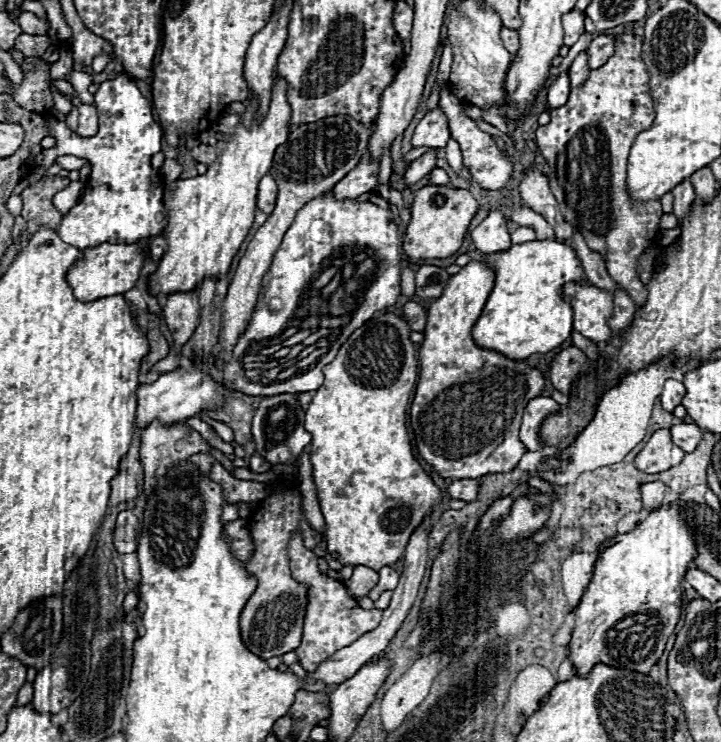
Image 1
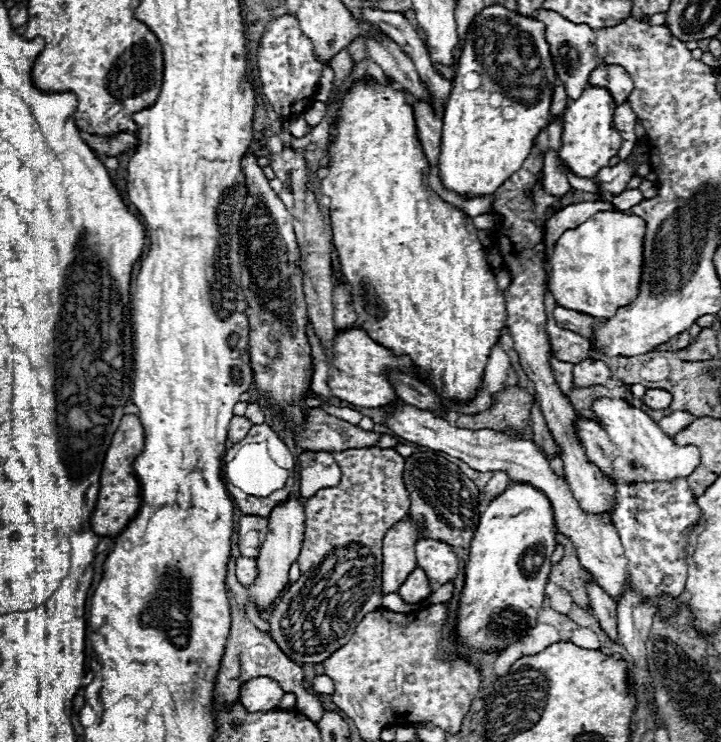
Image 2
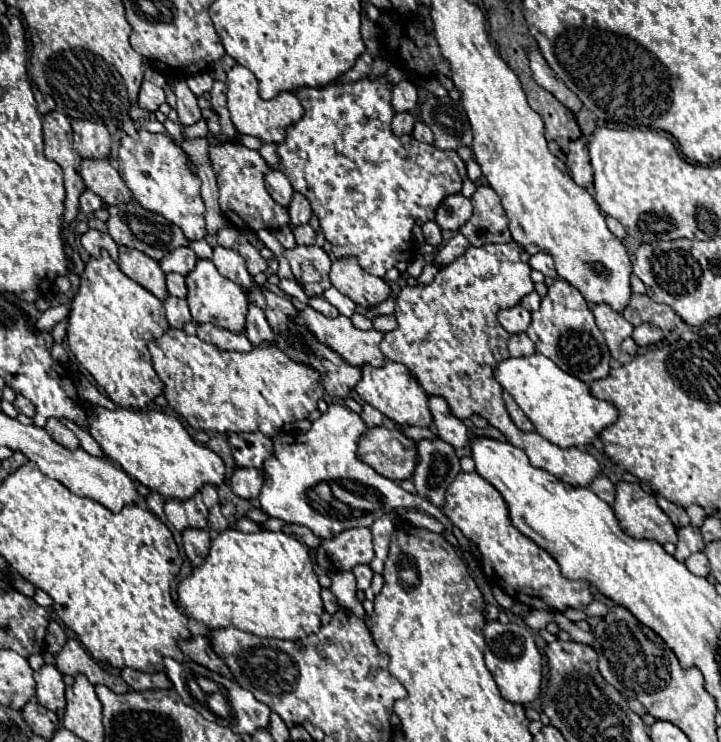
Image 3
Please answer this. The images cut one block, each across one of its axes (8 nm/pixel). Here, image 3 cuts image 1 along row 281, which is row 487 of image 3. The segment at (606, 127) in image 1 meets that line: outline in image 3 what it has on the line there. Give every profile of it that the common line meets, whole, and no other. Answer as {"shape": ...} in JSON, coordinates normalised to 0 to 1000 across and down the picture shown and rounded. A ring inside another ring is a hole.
{"shape":[[[854,650],[854,671],[852,671],[852,693],[877,725],[899,725],[910,728],[913,733],[932,730],[938,733],[938,709],[929,698],[915,687],[910,671],[896,666],[885,652],[874,650]]]}

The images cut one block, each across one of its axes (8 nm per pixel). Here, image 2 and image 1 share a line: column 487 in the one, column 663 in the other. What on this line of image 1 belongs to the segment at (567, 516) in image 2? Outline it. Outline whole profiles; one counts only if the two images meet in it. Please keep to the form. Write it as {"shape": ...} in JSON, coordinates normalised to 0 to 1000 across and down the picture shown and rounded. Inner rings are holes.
{"shape":[[[910,580],[904,590],[893,598],[890,609],[879,617],[885,633],[896,639],[913,639],[935,631],[949,617],[949,609],[932,596],[926,580]]]}

